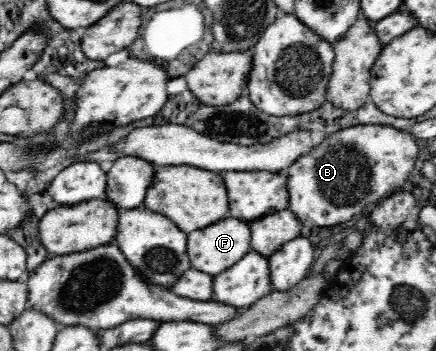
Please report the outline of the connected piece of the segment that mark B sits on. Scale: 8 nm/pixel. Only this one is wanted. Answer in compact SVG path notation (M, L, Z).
M357 124L355 127L333 132L320 145L308 151L308 155L298 157L288 168L288 208L295 211L306 228L328 228L348 222L355 215L364 215L376 201L392 195L394 190L406 183L418 161L419 140L410 131L398 130L388 125Z

